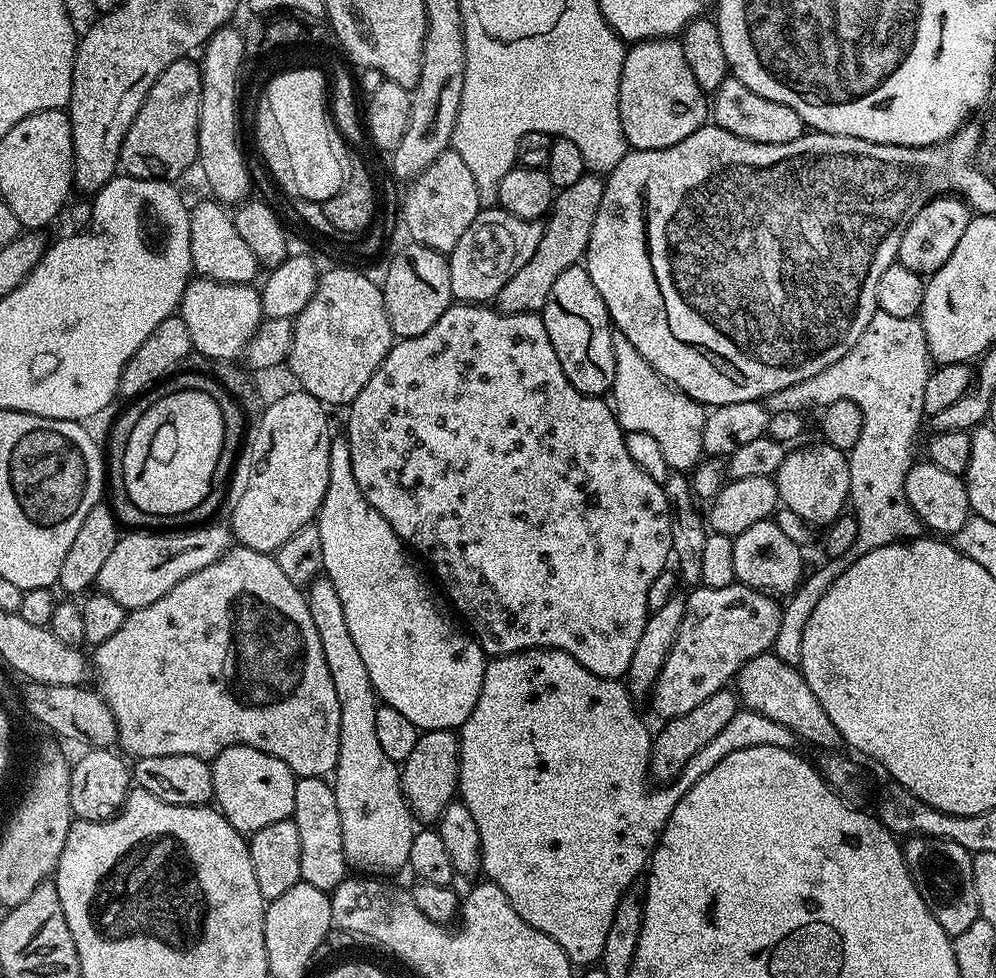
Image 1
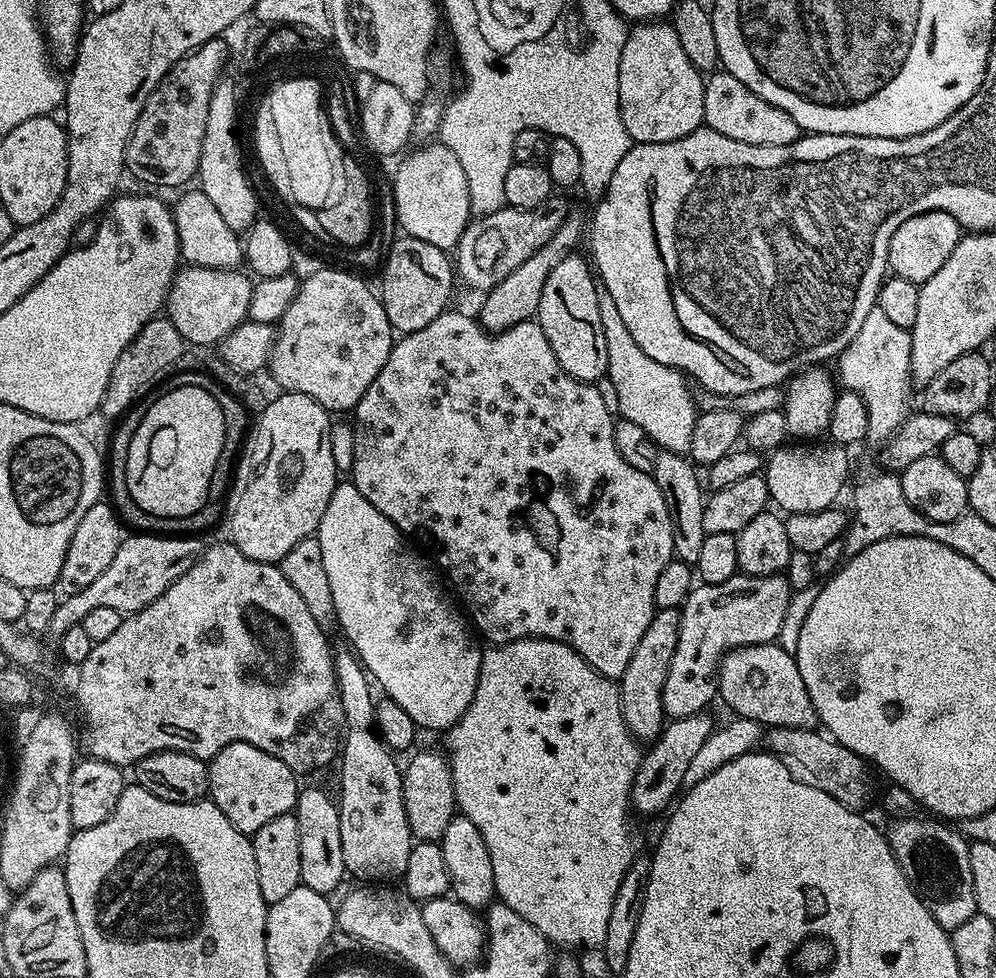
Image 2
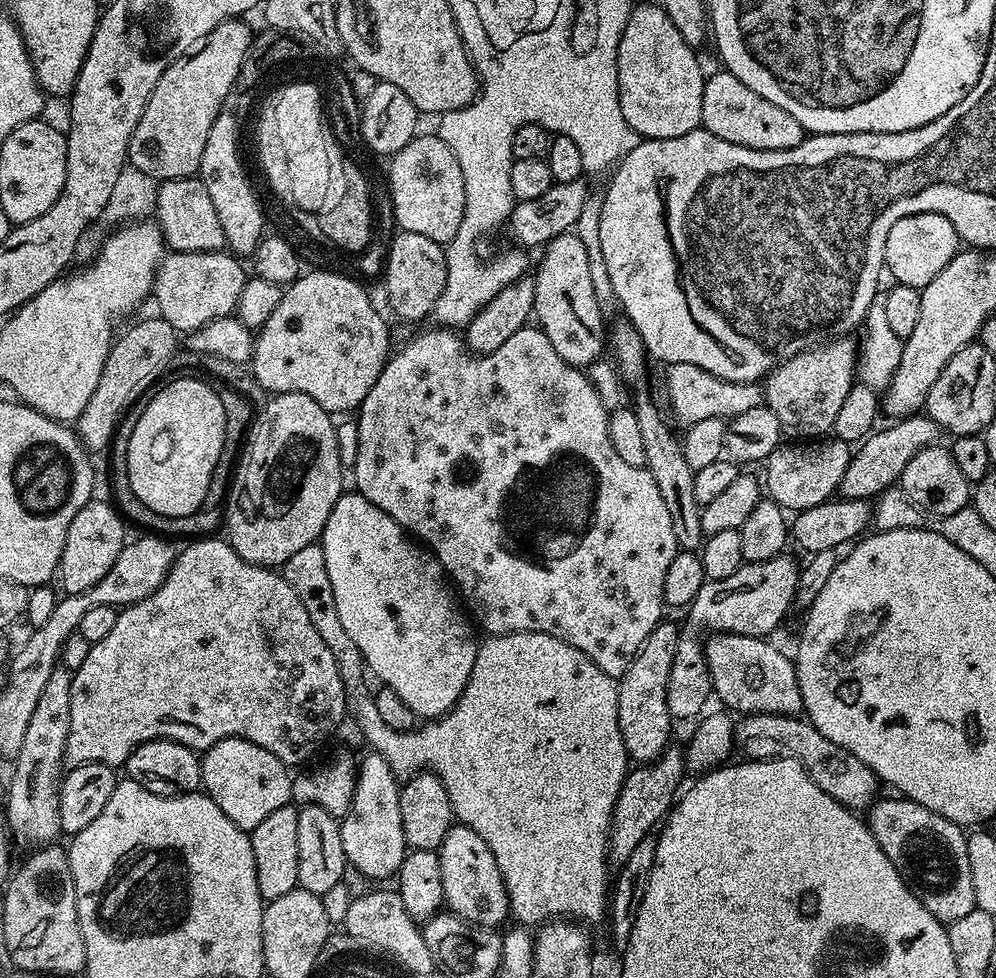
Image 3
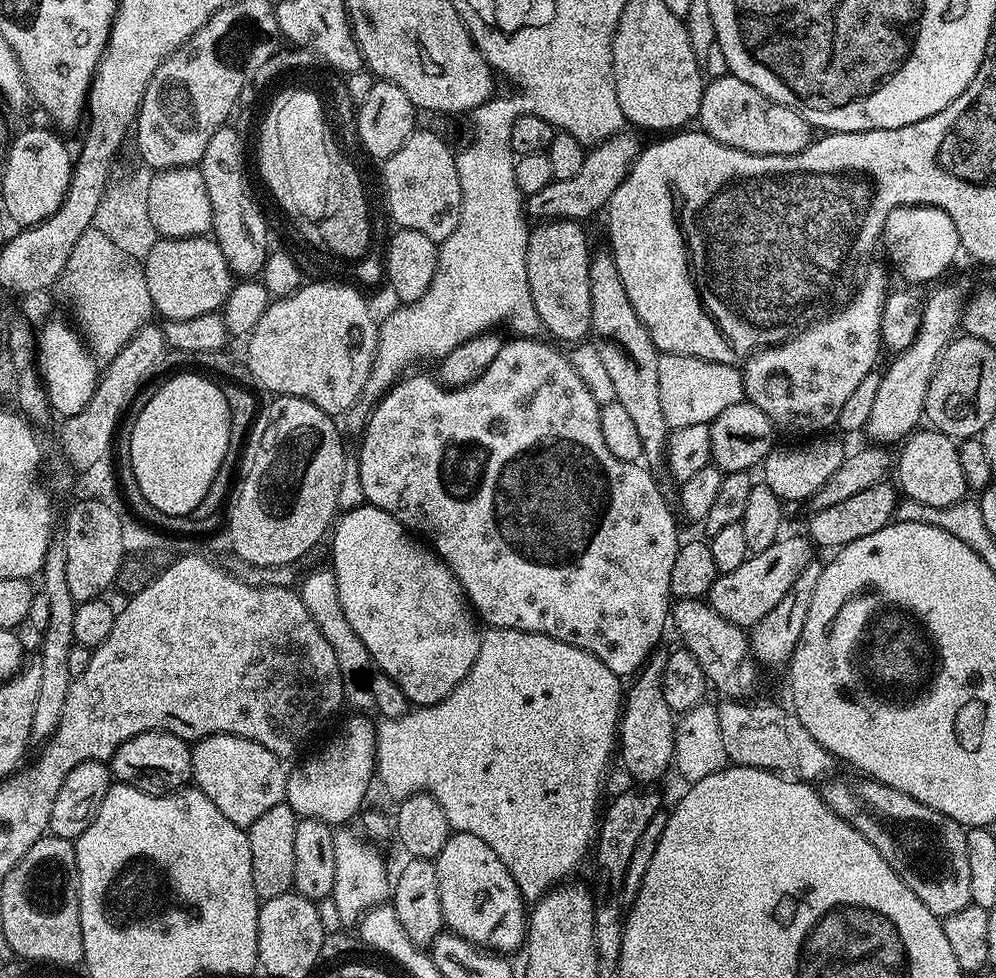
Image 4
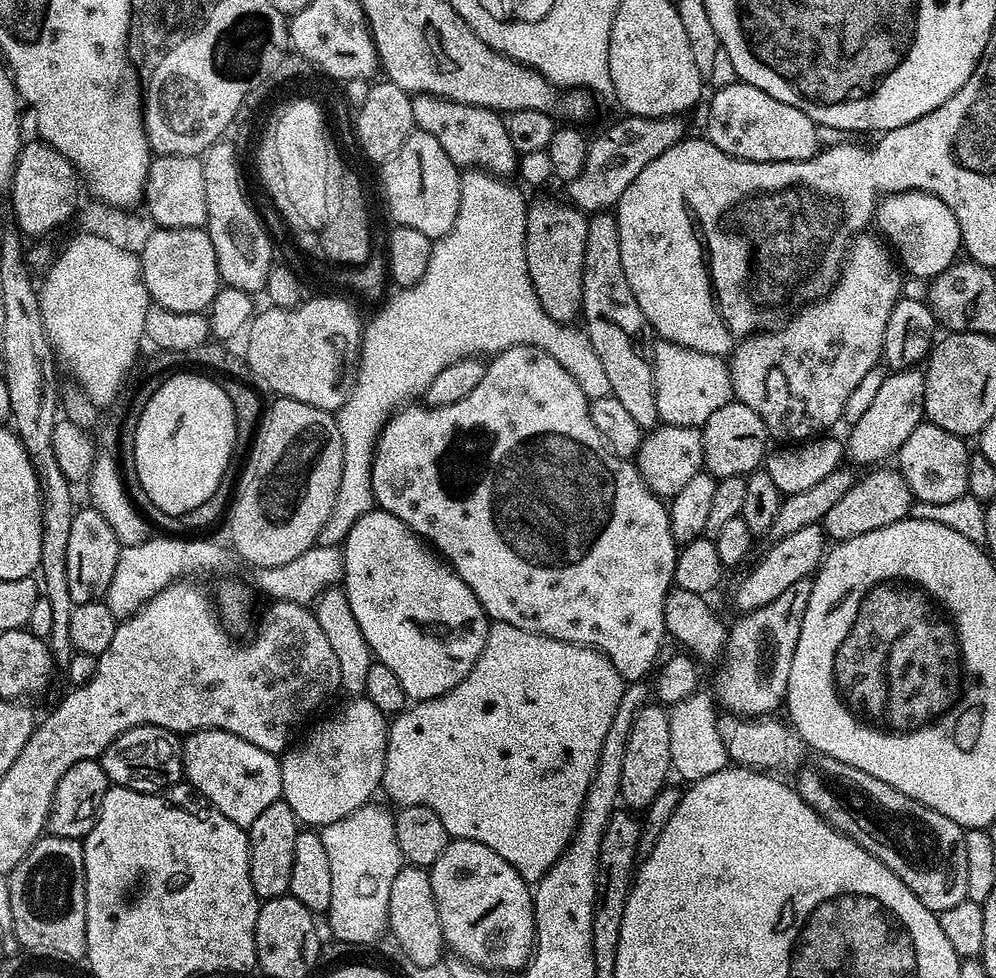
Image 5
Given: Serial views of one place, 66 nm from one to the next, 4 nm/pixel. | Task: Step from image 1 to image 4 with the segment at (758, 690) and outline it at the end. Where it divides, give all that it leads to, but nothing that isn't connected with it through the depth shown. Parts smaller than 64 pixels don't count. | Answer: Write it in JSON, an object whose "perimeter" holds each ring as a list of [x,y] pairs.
{"perimeter":[[[703,599],[676,600],[670,608],[670,624],[676,627],[687,652],[698,662],[705,681],[721,692],[729,701],[743,701],[752,696],[760,684],[760,672],[752,649],[748,646],[749,633],[734,622],[722,618]]]}

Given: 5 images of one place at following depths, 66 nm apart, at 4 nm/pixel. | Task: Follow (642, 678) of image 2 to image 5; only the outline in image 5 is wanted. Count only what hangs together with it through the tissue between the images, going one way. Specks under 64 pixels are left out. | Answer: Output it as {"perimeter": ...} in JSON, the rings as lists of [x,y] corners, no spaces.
{"perimeter":[[[649,702],[638,710],[634,724],[630,726],[630,736],[626,738],[626,755],[622,758],[622,782],[620,800],[628,810],[646,810],[654,798],[669,783],[668,776],[673,771],[670,756],[669,713],[659,703]]]}

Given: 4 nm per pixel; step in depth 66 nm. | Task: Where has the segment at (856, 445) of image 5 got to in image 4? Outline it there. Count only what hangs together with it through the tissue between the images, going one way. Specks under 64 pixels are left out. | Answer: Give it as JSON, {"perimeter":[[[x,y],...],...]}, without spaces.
{"perimeter":[[[943,284],[939,285],[941,288],[932,297],[924,300],[922,326],[918,330],[918,338],[906,350],[895,353],[891,357],[892,365],[889,366],[888,373],[880,376],[878,395],[874,398],[874,406],[870,406],[866,429],[866,436],[872,439],[869,441],[873,445],[899,445],[917,431],[918,425],[925,419],[924,403],[930,378],[934,374],[936,363],[940,361],[941,354],[961,327],[960,314],[966,303],[966,295],[964,296],[958,285]]]}

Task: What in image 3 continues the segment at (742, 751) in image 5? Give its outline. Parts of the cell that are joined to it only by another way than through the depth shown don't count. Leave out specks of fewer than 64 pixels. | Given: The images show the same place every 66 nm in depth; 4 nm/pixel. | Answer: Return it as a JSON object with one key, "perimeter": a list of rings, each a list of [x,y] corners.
{"perimeter":[[[747,715],[735,725],[735,743],[746,754],[747,759],[773,760],[783,758],[798,761],[815,785],[825,790],[844,807],[853,810],[865,809],[879,795],[880,781],[860,758],[842,750],[830,742],[807,719],[800,716]]]}

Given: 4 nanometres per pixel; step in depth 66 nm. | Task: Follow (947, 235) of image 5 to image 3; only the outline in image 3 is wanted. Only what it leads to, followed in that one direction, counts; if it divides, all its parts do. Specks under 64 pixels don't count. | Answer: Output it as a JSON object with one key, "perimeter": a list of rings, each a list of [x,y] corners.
{"perimeter":[[[925,214],[902,218],[890,226],[890,234],[886,238],[884,266],[887,275],[892,275],[895,283],[922,290],[956,257],[961,244],[954,226],[944,216]]]}

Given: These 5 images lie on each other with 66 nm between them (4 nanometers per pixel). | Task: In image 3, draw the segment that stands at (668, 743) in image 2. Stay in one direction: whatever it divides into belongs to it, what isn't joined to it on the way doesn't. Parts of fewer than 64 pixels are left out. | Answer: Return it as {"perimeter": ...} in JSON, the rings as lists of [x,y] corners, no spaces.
{"perimeter":[[[669,746],[656,760],[633,767],[624,777],[624,785],[618,794],[612,815],[612,832],[608,835],[608,862],[613,869],[620,869],[626,858],[630,858],[634,846],[638,846],[638,842],[642,842],[642,838],[650,835],[667,817],[678,796],[676,787],[683,782],[684,776],[686,777],[685,749]]]}

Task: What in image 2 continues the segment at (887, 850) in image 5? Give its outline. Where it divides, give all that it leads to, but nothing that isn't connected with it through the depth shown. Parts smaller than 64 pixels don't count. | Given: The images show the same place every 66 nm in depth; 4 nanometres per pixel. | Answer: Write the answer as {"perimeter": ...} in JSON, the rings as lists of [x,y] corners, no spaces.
{"perimeter":[[[920,814],[893,819],[892,829],[887,829],[886,835],[898,866],[902,866],[902,874],[906,874],[918,898],[926,910],[930,910],[934,922],[951,930],[977,915],[974,881],[970,874],[969,841],[957,829],[957,833],[952,829],[955,827],[936,818],[928,819],[932,820],[923,820]]]}

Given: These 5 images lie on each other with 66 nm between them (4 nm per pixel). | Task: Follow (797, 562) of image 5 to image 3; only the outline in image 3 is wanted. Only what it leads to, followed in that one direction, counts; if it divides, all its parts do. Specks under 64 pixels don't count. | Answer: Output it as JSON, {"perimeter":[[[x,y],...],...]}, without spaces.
{"perimeter":[[[781,554],[753,564],[745,562],[730,578],[721,580],[705,580],[702,590],[694,598],[694,602],[687,609],[688,620],[696,628],[709,628],[709,633],[733,632],[739,636],[759,636],[761,638],[771,637],[771,632],[784,620],[788,607],[793,607],[798,582],[800,581],[801,565],[795,564],[788,554]]]}

